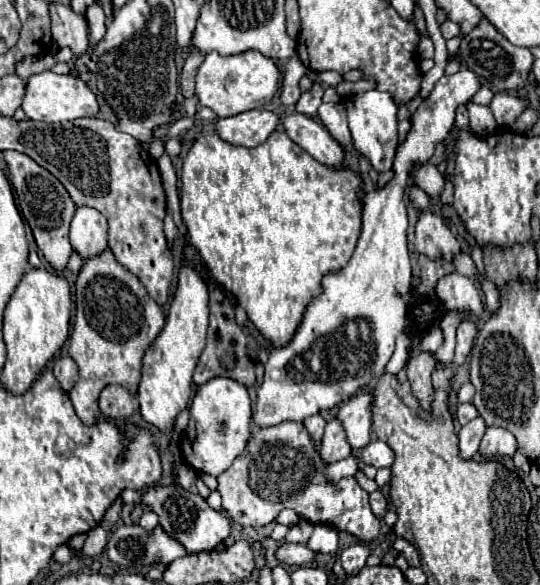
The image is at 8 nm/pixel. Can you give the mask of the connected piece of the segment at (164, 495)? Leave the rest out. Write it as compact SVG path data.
M148 485L144 489L124 489L120 501L124 505L146 505L150 511L154 511L160 519L162 529L172 539L182 543L188 553L212 551L218 543L222 543L230 535L230 521L224 513L214 511L198 493L176 489L176 485L162 485L162 487Z

